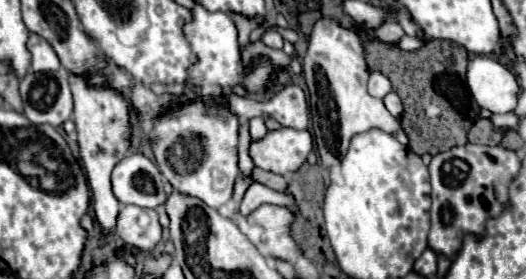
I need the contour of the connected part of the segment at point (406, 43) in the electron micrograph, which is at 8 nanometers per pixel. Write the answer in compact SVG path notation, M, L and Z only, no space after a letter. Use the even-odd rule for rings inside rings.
M405 35L405 37L397 43L397 47L399 47L399 49L403 49L403 51L415 51L415 49L419 49L425 41L427 41L427 39L425 39L423 35L419 35L419 37Z

